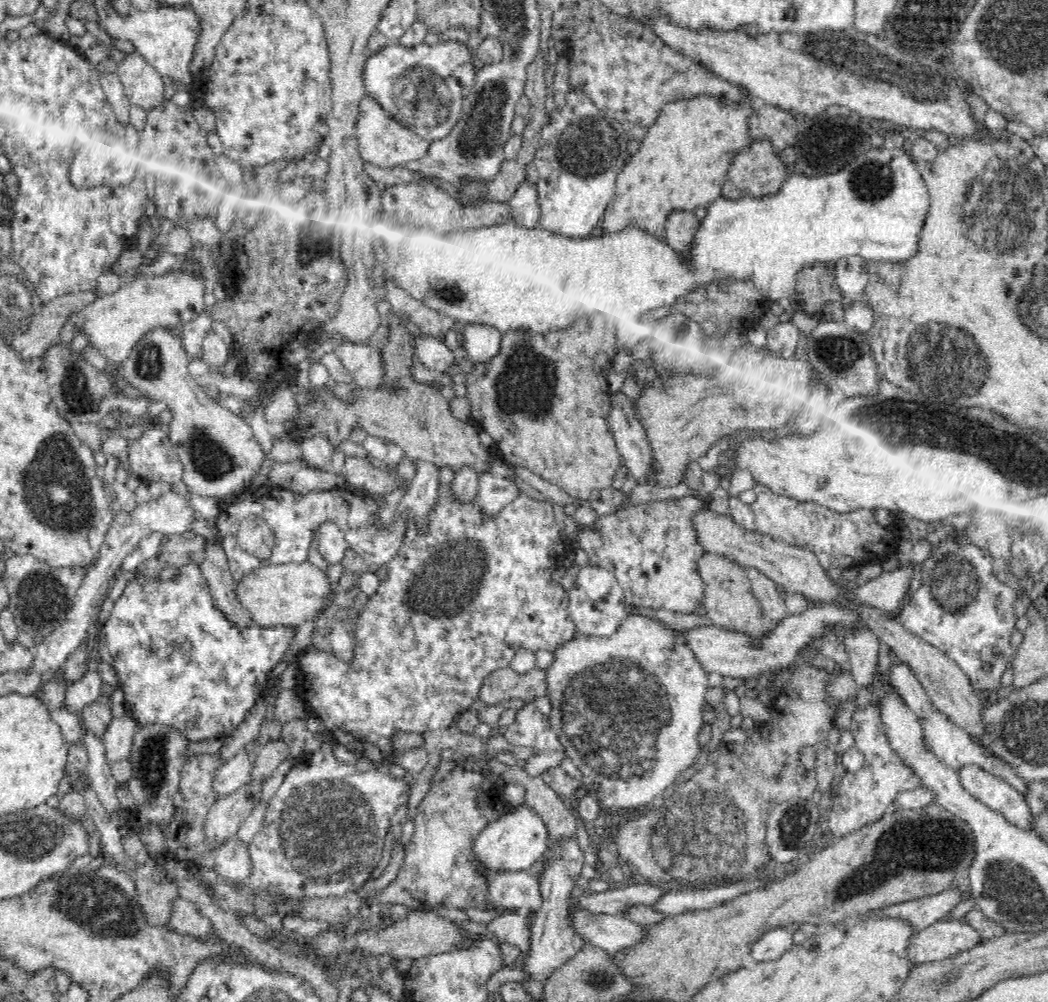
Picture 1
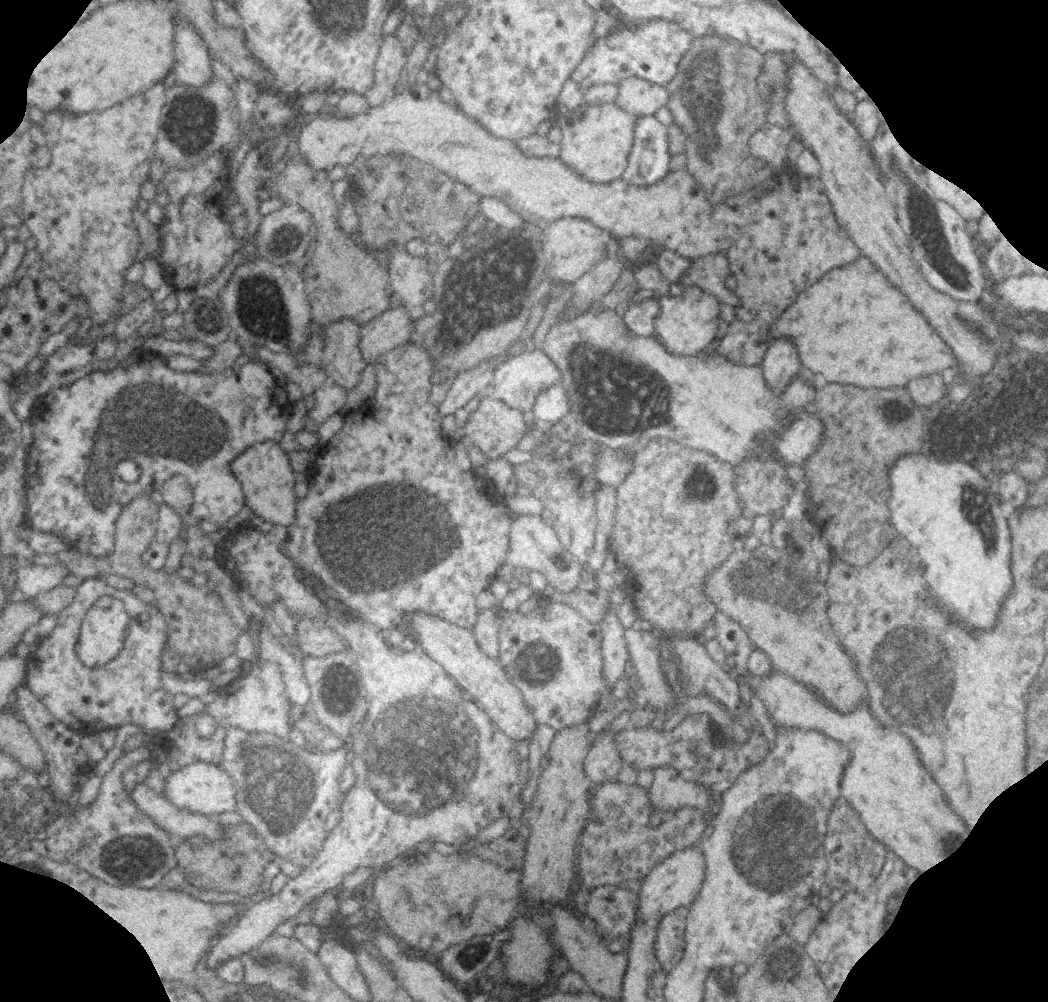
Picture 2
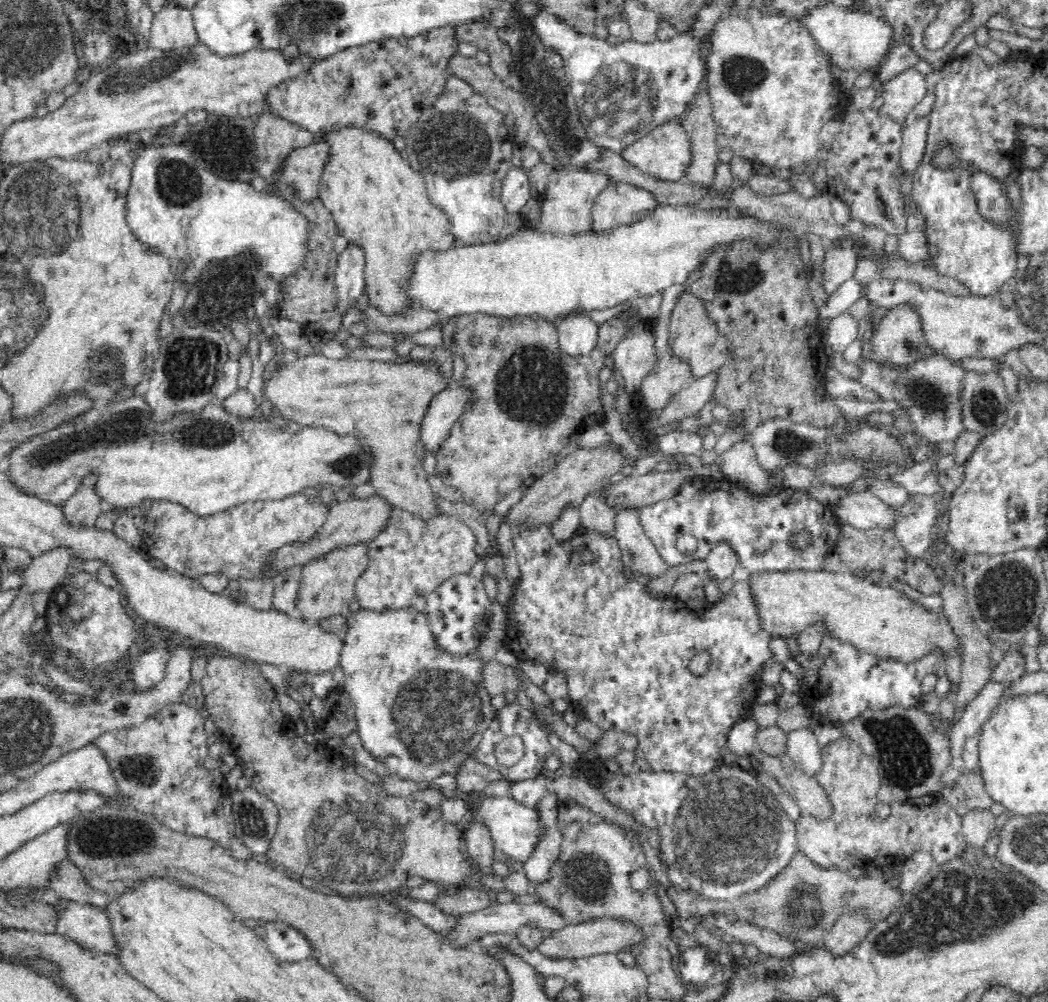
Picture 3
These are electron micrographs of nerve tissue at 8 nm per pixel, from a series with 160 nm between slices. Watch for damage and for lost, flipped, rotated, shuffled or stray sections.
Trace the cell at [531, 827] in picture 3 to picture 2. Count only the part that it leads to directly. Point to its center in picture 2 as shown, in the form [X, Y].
[203, 789]

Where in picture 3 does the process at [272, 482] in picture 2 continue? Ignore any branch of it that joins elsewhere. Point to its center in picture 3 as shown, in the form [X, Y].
[879, 620]

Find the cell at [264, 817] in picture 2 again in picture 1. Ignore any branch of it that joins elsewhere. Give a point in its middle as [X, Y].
[553, 940]

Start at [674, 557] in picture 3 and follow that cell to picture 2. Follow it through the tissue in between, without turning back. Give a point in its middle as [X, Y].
[101, 440]

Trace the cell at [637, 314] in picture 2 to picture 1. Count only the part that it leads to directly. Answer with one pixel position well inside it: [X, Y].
[526, 210]

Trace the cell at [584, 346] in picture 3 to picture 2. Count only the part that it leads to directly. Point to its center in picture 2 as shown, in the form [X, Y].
[553, 405]

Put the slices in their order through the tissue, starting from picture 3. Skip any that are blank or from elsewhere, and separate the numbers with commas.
3, 1, 2

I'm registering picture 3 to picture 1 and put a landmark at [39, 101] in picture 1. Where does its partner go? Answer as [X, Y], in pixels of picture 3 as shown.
[1002, 101]

